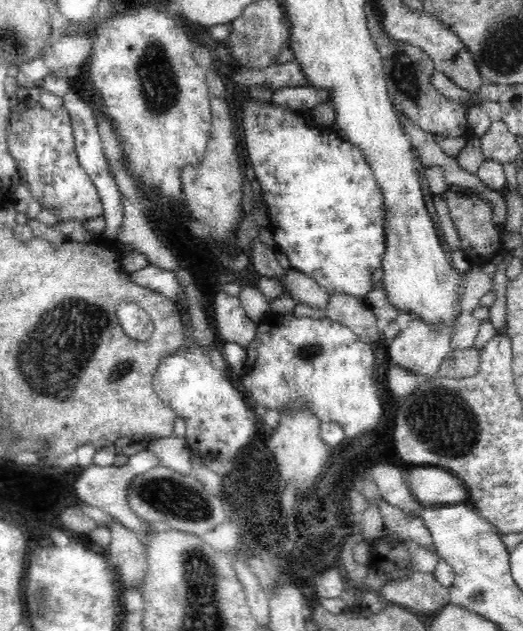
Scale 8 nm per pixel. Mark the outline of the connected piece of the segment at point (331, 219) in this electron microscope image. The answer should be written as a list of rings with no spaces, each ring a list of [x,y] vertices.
[[[246,100],[244,128],[248,158],[256,170],[256,180],[262,186],[264,204],[268,206],[268,230],[272,230],[278,250],[288,256],[292,270],[310,276],[330,296],[346,294],[364,300],[366,294],[374,290],[372,276],[382,268],[382,258],[386,256],[386,216],[384,192],[378,186],[362,148],[342,138],[334,128],[314,128],[312,124],[306,124],[300,114],[276,108],[272,102],[262,106]]]

